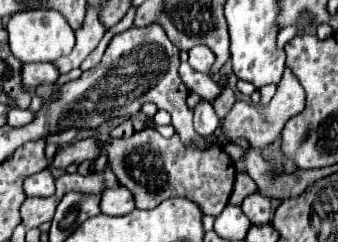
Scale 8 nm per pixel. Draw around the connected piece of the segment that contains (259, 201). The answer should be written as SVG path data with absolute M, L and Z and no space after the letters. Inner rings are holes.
M252 194L242 202L242 212L248 216L248 220L252 224L268 224L270 222L270 214L272 214L272 204L270 198L262 196L262 194Z

